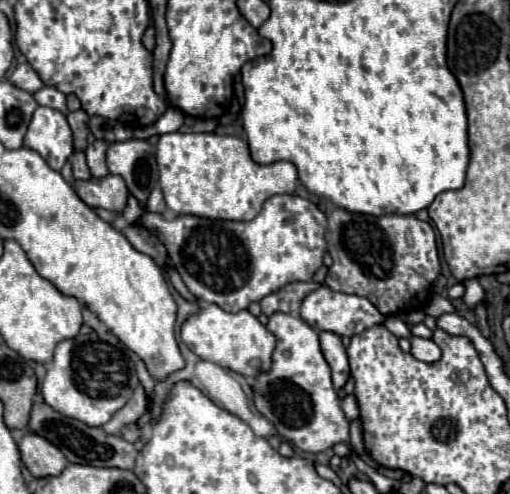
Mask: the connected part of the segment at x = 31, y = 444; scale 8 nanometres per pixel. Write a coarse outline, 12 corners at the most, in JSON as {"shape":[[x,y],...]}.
{"shape":[[25,433],[21,459],[33,477],[61,475],[65,455],[47,439]]}

